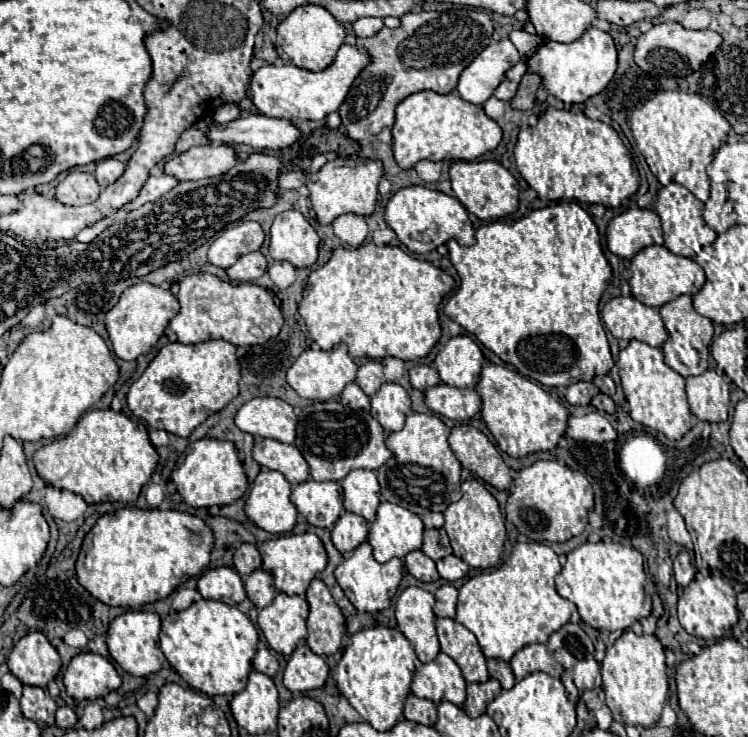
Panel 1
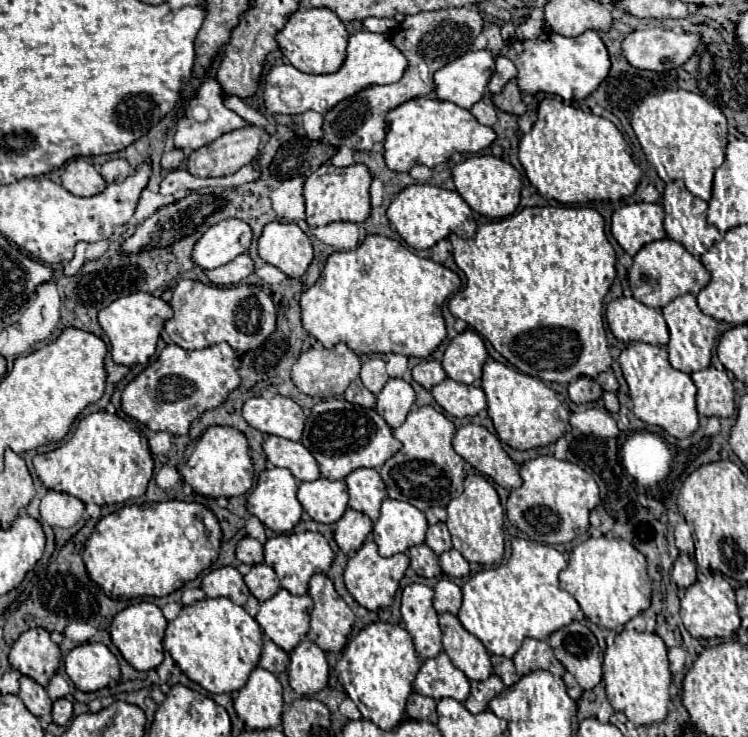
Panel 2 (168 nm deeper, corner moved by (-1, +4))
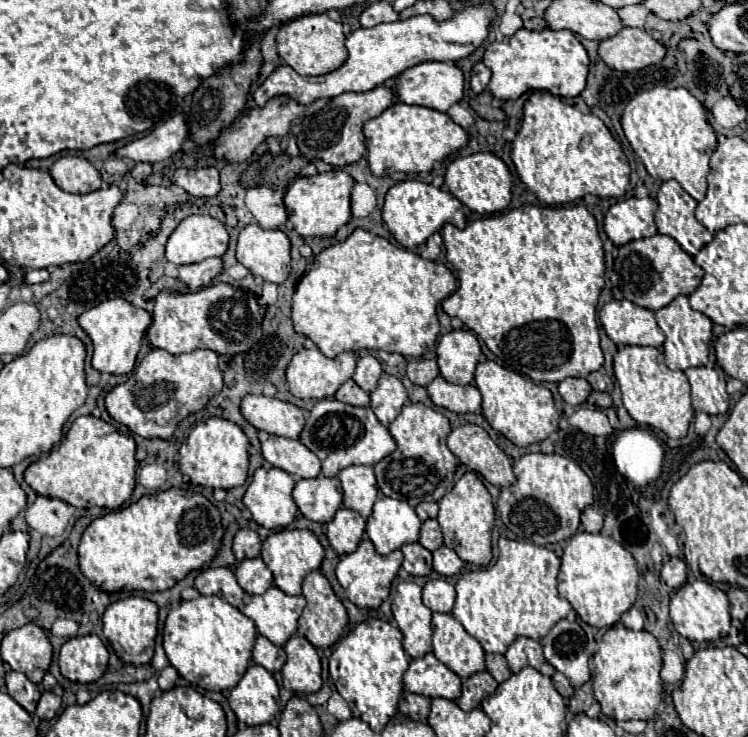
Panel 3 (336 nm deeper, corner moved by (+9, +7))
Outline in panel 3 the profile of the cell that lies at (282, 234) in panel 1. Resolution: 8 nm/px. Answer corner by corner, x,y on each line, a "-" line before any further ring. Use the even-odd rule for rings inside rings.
250,224
238,236
236,260
246,266
256,278
272,284
282,284
290,274
290,240
282,230
264,230
256,224

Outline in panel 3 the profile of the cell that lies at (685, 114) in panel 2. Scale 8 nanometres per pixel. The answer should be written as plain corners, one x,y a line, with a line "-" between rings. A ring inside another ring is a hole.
655,86
652,90
643,90
636,98
628,102
624,108
624,134
634,148
634,152
642,158
648,174
658,180
676,180
694,200
702,200
708,188
708,162
716,148
716,134
708,122
708,110
686,90
686,88
669,88

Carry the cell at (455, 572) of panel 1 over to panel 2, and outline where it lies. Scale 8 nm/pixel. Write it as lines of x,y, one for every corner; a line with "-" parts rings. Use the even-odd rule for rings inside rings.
450,549
440,555
440,567
448,577
468,575
468,561
456,549

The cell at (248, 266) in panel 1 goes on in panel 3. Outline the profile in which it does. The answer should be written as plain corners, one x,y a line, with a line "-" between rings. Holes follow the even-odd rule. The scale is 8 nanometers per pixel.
208,258
204,262
196,264
184,264
180,266
178,280
184,282
190,290
198,290
202,286
208,286
214,276
222,272
222,260
220,258

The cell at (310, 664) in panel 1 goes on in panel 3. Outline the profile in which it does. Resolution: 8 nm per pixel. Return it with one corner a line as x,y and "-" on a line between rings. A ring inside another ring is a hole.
294,634
284,646
288,660
282,668
282,682
294,694
314,694
322,688
322,664
316,648
304,638

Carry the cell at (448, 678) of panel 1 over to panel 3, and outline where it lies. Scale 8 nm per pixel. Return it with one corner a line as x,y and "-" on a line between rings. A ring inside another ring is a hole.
430,652
424,658
410,662
410,668
404,674
404,686
406,690
428,698
456,700
460,696
462,682

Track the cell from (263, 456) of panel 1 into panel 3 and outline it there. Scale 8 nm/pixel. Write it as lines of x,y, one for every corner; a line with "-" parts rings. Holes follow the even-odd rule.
268,436
262,442
264,458
284,472
292,474
296,480
316,478
320,474
320,460
310,452
300,440
290,440
282,436

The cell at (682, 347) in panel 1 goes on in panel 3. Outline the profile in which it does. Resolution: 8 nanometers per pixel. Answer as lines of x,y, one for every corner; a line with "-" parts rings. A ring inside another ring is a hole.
688,296
674,298
668,306
656,312
658,326
666,334
664,356
670,370
686,370
692,366
706,366
710,360
710,342
712,342
712,320
690,308

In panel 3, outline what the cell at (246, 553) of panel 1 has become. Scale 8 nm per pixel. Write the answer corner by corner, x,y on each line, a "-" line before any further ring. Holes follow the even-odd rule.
242,528
236,536
234,536
234,556
238,560
244,558
258,558
260,550
262,550
262,540
258,536
258,532
254,528

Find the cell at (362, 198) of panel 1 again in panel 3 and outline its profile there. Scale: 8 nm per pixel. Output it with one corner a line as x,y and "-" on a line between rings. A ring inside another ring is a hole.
336,168
330,172
316,174
312,178
302,178
298,176
286,190
284,196
284,206
288,212
288,222
292,228
302,236
302,238
326,238
334,236
340,226
344,226
352,214
350,214
350,192
356,182
352,176
348,176
344,170

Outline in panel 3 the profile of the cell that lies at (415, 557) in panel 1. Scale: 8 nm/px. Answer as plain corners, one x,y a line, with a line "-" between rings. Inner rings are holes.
404,544
402,548
404,562
402,568
412,576
430,576
432,574
432,552
426,550
422,544

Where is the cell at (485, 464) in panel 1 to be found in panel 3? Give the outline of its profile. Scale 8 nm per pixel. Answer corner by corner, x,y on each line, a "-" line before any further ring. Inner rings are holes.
464,424
464,426
454,428
448,436
448,448
464,466
468,466
470,470
484,476
484,480
488,480
490,484
502,488
502,486
510,486
512,482
516,482
510,458
496,446
496,442
486,434
484,428
474,426
474,424

